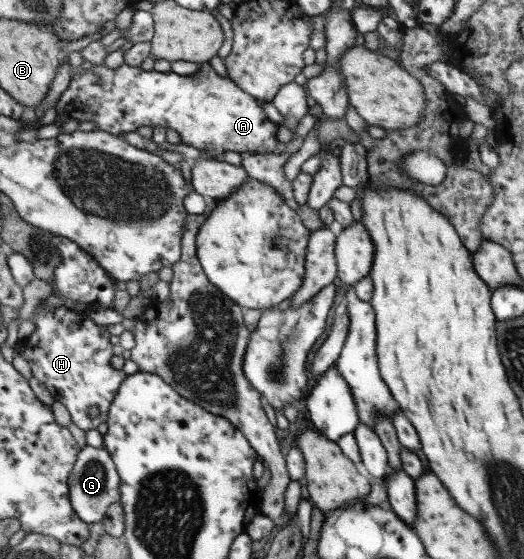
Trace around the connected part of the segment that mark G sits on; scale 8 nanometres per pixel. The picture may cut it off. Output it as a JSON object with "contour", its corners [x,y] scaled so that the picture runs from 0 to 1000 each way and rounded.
{"contour":[[[160,796],[147,809],[139,835],[128,852],[132,900],[145,923],[168,941],[191,932],[202,909],[227,896],[227,866],[229,853],[202,803]]]}

